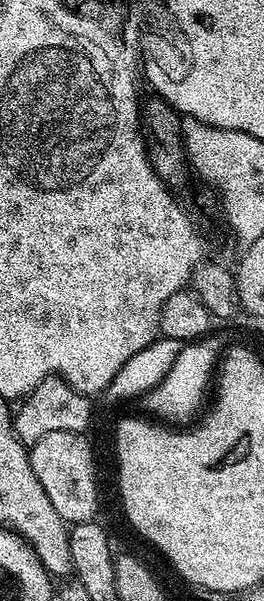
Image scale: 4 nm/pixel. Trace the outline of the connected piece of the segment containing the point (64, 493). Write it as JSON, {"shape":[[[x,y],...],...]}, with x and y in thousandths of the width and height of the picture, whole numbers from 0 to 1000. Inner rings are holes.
{"shape":[[[307,719],[174,720],[144,735],[117,739],[106,765],[129,794],[174,814],[189,840],[220,847],[246,870],[284,874],[360,865],[364,859],[364,770],[348,765],[348,744]]]}

